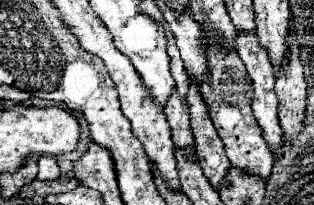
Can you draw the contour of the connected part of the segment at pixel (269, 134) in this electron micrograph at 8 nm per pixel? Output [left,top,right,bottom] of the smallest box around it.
[236,34,282,156]

